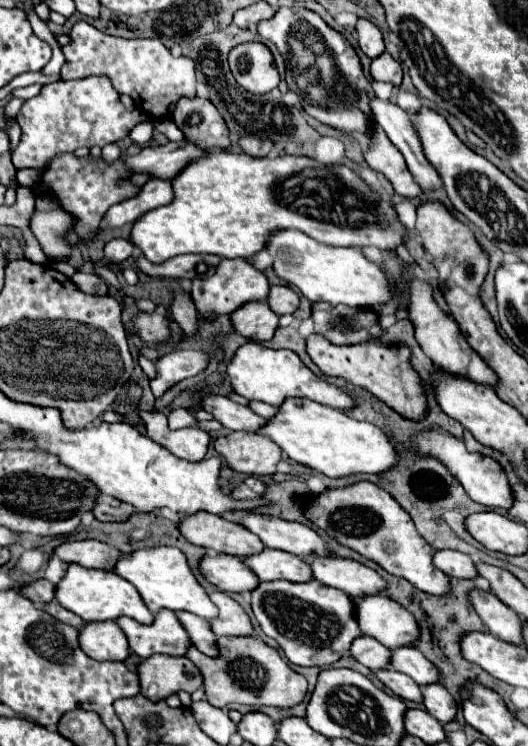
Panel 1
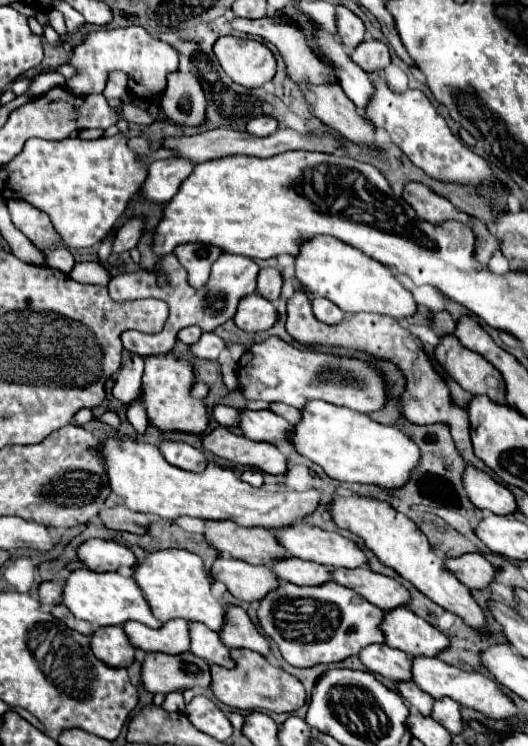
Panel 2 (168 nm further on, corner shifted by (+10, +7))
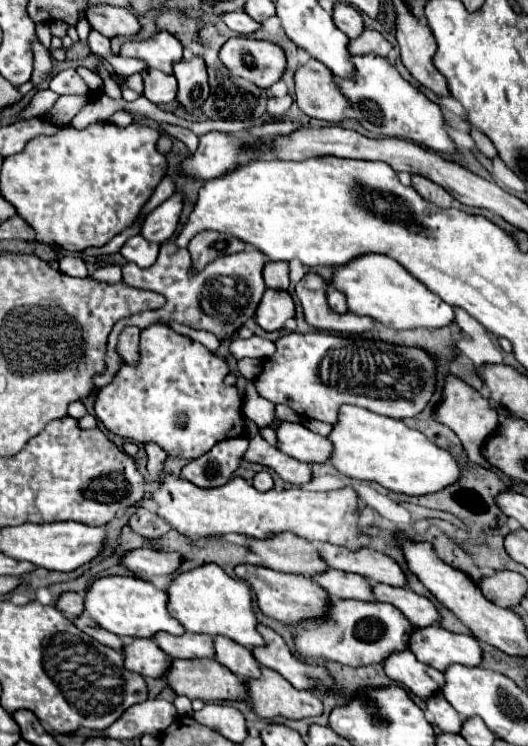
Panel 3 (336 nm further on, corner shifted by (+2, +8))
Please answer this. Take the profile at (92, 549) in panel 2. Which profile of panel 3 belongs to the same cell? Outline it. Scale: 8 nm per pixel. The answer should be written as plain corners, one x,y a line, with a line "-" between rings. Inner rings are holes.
148,547
132,549
120,557
120,565
130,569
136,577
142,577
142,579
174,573
180,561
182,557
178,553
164,553
164,551
154,551

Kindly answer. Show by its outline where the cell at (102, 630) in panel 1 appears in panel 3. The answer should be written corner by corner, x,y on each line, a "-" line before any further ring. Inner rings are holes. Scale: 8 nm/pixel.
134,637
132,643
124,645
124,669
140,673
142,677
164,677
170,665
170,657
152,639

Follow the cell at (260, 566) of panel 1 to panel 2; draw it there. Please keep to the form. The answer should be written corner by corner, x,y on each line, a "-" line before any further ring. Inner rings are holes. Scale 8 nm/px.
284,558
270,564
272,570
278,574
280,580
298,584
298,586
322,586
326,582
332,582
330,570
316,562
306,562
300,558

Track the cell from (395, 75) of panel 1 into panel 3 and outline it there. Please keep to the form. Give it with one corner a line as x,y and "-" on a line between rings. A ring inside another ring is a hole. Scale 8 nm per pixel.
364,29
364,33
350,41
350,53
360,57
360,55
366,55
366,53
376,53
380,57
388,57
392,45
374,29

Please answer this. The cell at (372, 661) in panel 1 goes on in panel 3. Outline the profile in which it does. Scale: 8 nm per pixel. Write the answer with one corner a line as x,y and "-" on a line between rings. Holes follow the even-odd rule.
404,649
400,653
390,653
384,661
384,673
404,689
426,699
430,693
442,689
442,671
420,663
412,651

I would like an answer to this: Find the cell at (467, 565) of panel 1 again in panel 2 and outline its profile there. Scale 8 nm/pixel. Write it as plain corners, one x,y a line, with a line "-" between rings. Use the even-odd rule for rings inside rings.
464,554
460,558
448,558
446,568
470,590
488,588
496,576
494,566
482,554

